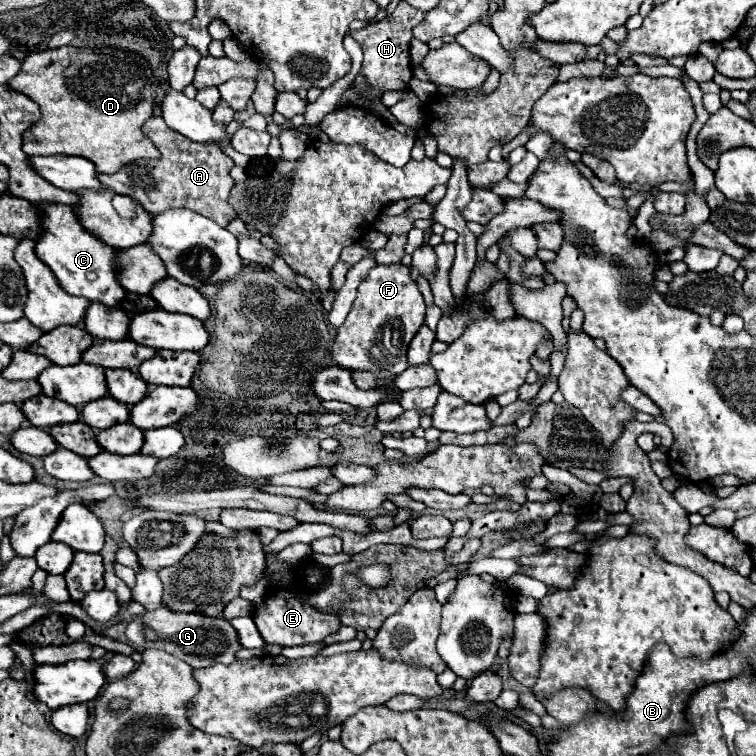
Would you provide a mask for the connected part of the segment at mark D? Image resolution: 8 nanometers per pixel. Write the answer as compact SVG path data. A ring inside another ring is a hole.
M62 46L56 50L34 52L22 62L22 72L8 82L10 88L32 98L40 110L42 118L24 132L24 152L30 156L82 156L96 164L98 172L116 172L124 164L138 158L160 158L158 148L144 136L142 126L154 116L156 94L160 92L160 82L152 76L152 66L144 60L132 58L120 48L76 48Z

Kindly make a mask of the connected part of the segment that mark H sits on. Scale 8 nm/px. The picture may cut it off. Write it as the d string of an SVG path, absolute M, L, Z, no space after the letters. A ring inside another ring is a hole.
M400 2L390 18L386 18L382 22L372 22L370 26L366 26L358 32L350 32L350 36L360 44L362 52L364 52L362 74L366 76L368 84L372 86L372 90L364 92L354 84L354 88L360 94L368 96L370 100L378 100L380 94L386 92L386 90L406 90L408 88L408 82L412 78L412 64L410 64L412 28L416 24L420 24L422 20L424 20L424 12L420 12L418 8L408 6L406 2Z

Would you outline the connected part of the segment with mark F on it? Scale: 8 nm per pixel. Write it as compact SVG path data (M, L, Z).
M402 264L376 266L358 286L358 296L346 322L338 328L332 346L332 358L346 370L370 370L378 378L398 376L408 368L408 344L424 324L424 298L410 276L410 268Z

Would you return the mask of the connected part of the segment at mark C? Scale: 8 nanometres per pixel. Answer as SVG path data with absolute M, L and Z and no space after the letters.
M42 204L44 234L36 242L38 258L50 266L60 286L72 296L84 296L90 302L100 302L106 306L118 306L120 300L128 294L118 282L118 250L104 244L98 236L88 232L72 206L66 204Z

